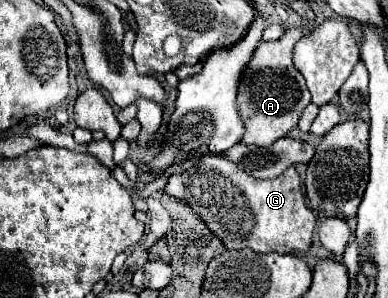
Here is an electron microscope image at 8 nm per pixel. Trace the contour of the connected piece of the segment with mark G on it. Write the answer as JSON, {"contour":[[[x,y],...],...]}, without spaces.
{"contour":[[[207,155],[181,175],[171,175],[165,193],[191,203],[207,227],[219,235],[227,249],[251,249],[255,253],[307,251],[313,241],[317,217],[301,195],[301,179],[293,167],[275,179],[255,179],[225,157]]]}

